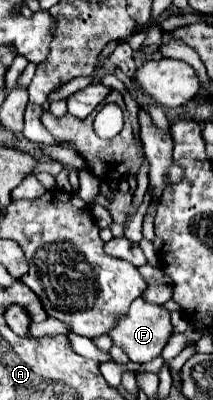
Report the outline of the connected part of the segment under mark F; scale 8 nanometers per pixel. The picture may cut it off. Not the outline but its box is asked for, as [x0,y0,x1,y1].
[108,297,172,363]

